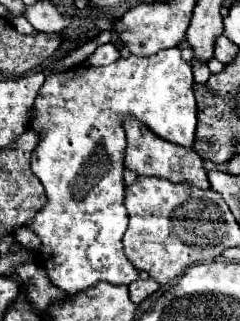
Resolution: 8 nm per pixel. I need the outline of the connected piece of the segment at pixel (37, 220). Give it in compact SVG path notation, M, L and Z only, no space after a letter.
M168 48L162 50L154 56L148 58L140 58L140 56L130 56L130 58L118 58L116 62L108 64L108 66L78 66L60 74L50 74L46 78L46 82L42 84L42 88L38 90L38 100L34 100L34 108L30 110L30 126L32 130L36 130L40 134L38 146L34 150L34 162L32 162L32 172L38 176L38 180L42 182L46 196L48 196L48 204L34 216L34 224L30 226L42 240L42 250L40 250L40 264L44 266L44 270L48 272L50 280L54 286L58 286L60 290L64 290L66 294L76 294L82 292L90 286L94 286L96 282L104 280L110 284L132 284L134 280L138 280L138 270L132 266L132 262L128 262L128 258L124 256L122 250L122 236L126 232L128 226L128 214L124 208L124 180L122 180L122 172L124 172L124 150L126 150L126 134L122 128L122 120L124 116L136 116L138 120L146 122L146 126L150 126L152 132L156 132L160 138L166 138L168 142L180 144L184 148L193 148L196 131L196 98L194 98L194 78L192 78L192 64L184 62L180 58L180 48Z

